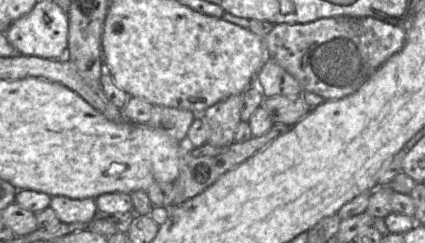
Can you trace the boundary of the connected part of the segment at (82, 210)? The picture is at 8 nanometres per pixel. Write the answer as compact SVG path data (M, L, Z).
M52 196L49 204L62 223L90 224L98 214L95 199L71 199Z

